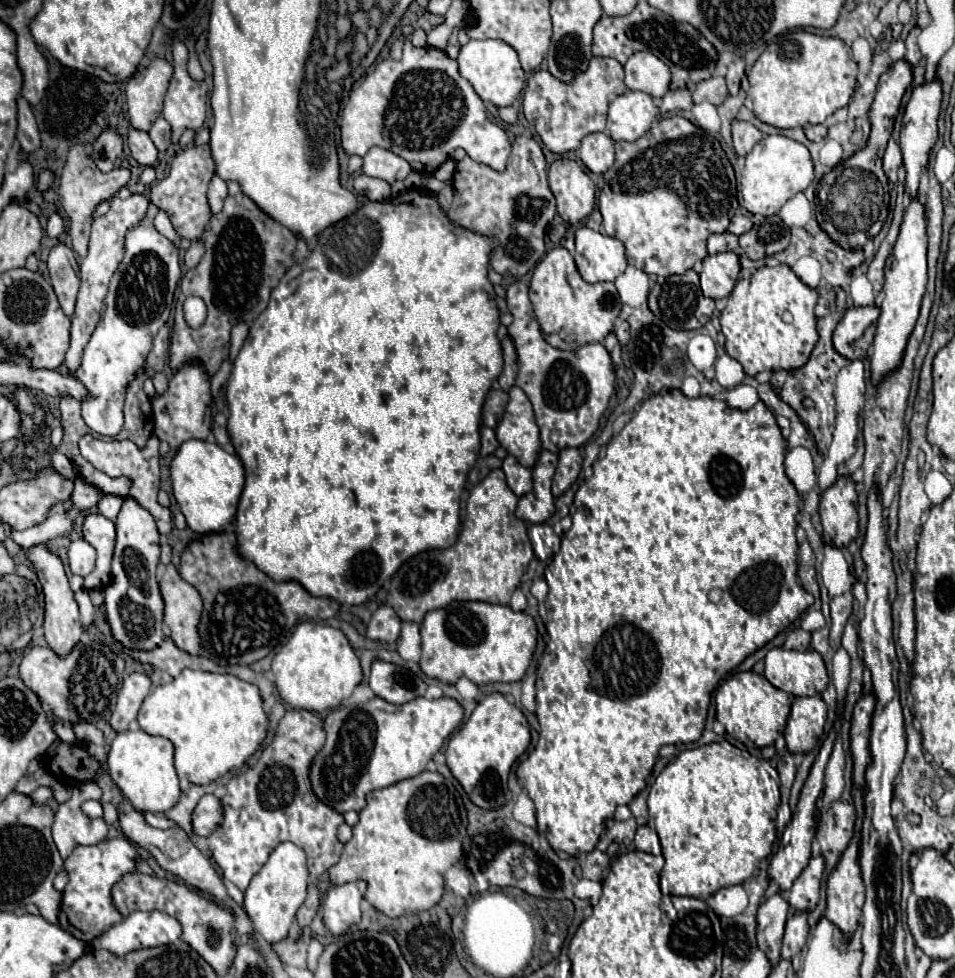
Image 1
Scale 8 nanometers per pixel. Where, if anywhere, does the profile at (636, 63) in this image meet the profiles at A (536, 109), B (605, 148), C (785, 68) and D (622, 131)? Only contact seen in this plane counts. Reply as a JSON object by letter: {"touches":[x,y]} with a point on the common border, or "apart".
{"A":{"touches":[623,78]},"B":"apart","C":"apart","D":{"touches":[644,93]}}

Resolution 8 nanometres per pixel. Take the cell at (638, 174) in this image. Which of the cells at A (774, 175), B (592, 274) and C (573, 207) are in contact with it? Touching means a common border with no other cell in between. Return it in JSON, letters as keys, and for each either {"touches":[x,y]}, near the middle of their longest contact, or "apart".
{"A":{"touches":[739,200]},"B":{"touches":[620,241]},"C":{"touches":[596,195]}}

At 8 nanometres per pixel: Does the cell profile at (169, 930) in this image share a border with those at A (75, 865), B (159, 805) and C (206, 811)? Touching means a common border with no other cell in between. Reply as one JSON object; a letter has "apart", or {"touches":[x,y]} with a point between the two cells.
{"A":{"touches":[108,928]},"B":"apart","C":"apart"}

